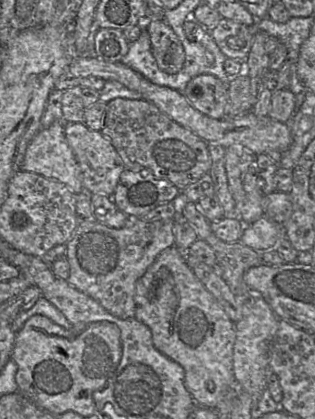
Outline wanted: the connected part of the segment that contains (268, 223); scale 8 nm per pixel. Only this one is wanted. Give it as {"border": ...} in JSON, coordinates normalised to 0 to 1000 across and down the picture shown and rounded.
{"border":[[[832,516],[775,542],[759,578],[819,601],[838,601],[863,597],[889,563],[908,566],[898,537]]]}

